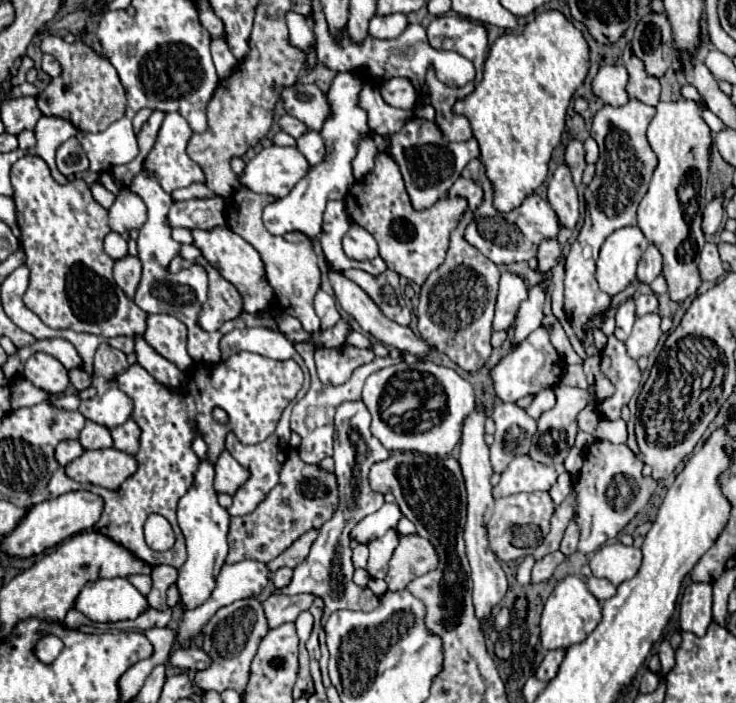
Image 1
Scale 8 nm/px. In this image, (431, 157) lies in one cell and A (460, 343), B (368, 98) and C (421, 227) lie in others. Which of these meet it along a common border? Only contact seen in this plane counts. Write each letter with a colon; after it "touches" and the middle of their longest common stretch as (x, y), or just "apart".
A: touches (453, 183)
B: touches (401, 128)
C: touches (405, 184)

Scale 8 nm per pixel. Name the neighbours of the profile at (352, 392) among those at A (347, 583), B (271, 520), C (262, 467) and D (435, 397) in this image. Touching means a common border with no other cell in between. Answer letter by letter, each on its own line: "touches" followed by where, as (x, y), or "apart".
A: touches (334, 421)
B: touches (304, 461)
C: touches (290, 417)
D: touches (370, 375)

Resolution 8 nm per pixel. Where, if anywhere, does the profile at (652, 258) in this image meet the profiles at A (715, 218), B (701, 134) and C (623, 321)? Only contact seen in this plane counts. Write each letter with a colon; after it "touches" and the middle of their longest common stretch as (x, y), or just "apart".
A: apart
B: touches (660, 254)
C: apart

